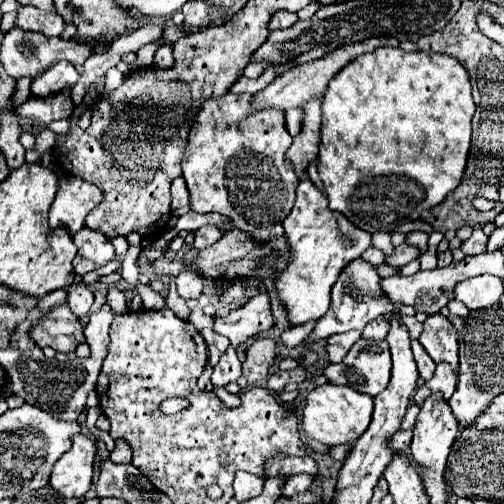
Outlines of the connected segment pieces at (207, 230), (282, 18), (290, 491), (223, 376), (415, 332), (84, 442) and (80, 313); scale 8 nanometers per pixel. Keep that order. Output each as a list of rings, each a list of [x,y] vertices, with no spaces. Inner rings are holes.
[[[201,226],[197,232],[195,232],[195,242],[193,242],[193,248],[207,248],[207,246],[213,246],[213,242],[217,242],[219,238],[223,236],[223,230],[219,230],[217,226]]]
[[[277,12],[271,22],[269,22],[269,30],[285,30],[289,26],[293,26],[293,22],[297,22],[297,14],[291,12]]]
[[[307,474],[291,476],[291,478],[285,482],[285,486],[283,486],[283,496],[285,496],[285,498],[293,498],[295,494],[305,492],[309,486],[311,486],[311,476],[307,476]]]
[[[229,346],[221,354],[217,366],[213,368],[211,382],[213,382],[213,386],[227,386],[229,382],[235,382],[239,376],[241,376],[241,362],[237,358],[237,350],[233,350],[233,346]]]
[[[403,316],[403,324],[407,326],[411,338],[419,338],[419,334],[421,334],[421,330],[423,330],[423,324],[421,324],[415,316]]]
[[[77,434],[73,436],[73,446],[67,450],[51,472],[51,488],[67,498],[83,498],[91,488],[93,480],[93,460],[95,460],[95,440]]]
[[[73,284],[69,286],[69,308],[77,318],[85,318],[93,306],[93,292],[85,284]]]

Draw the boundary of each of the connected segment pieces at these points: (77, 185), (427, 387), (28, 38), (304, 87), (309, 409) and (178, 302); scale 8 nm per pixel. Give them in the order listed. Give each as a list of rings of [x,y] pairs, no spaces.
[[[61,178],[59,190],[49,210],[49,228],[67,226],[75,234],[85,226],[87,214],[101,202],[103,194],[97,186],[85,182],[83,178]]]
[[[439,362],[433,378],[427,380],[421,388],[417,388],[413,398],[415,398],[417,404],[423,404],[423,400],[425,400],[429,394],[433,394],[433,392],[443,392],[443,398],[449,400],[451,394],[455,392],[455,386],[457,386],[457,374],[453,374],[453,368],[451,368],[451,366],[445,366],[445,362]]]
[[[13,28],[5,34],[3,38],[3,48],[1,48],[1,62],[5,66],[5,72],[13,78],[13,80],[19,80],[23,76],[29,76],[29,78],[35,78],[39,74],[43,74],[47,68],[51,68],[53,64],[61,62],[61,60],[67,60],[71,64],[83,64],[91,50],[93,50],[95,42],[91,44],[85,44],[85,42],[79,42],[79,40],[63,40],[63,38],[49,38],[41,32],[25,32],[21,28]]]
[[[367,38],[367,40],[363,40],[363,42],[339,46],[339,48],[331,50],[329,54],[325,54],[323,58],[311,60],[311,62],[305,62],[305,64],[299,64],[299,66],[295,66],[293,70],[285,72],[283,76],[277,76],[265,90],[257,92],[257,94],[255,94],[255,100],[253,100],[253,108],[255,108],[255,110],[261,110],[261,108],[267,108],[267,106],[269,106],[269,108],[289,110],[289,108],[301,108],[303,102],[309,102],[309,98],[323,98],[329,80],[331,80],[341,68],[345,68],[347,62],[351,62],[351,58],[357,58],[357,56],[361,56],[361,54],[365,54],[365,52],[373,52],[375,48],[379,48],[379,38]]]
[[[325,384],[317,386],[307,396],[307,404],[303,408],[303,430],[307,438],[315,438],[317,442],[329,446],[353,444],[367,430],[371,414],[373,414],[373,398],[369,398],[369,394],[361,394],[347,386]]]
[[[169,282],[169,286],[167,286],[167,296],[165,296],[167,306],[169,306],[179,318],[187,321],[191,310],[183,299],[179,298],[179,296],[173,296],[173,290],[175,290],[175,284]]]

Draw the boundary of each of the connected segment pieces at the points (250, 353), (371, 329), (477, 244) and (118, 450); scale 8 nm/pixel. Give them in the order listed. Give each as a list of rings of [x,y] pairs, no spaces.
[[[257,338],[247,348],[247,360],[243,362],[243,376],[249,384],[259,384],[267,378],[269,370],[277,364],[277,344],[271,338]]]
[[[385,316],[375,318],[373,322],[369,322],[369,326],[365,326],[363,330],[363,338],[365,340],[385,340],[389,334],[389,322],[385,320]]]
[[[475,228],[473,234],[471,234],[471,238],[461,244],[461,250],[467,256],[477,256],[477,254],[485,252],[485,246],[487,246],[487,236],[483,234],[481,228]]]
[[[115,440],[115,448],[111,452],[111,460],[113,462],[121,462],[121,464],[131,462],[131,446],[129,446],[129,442]]]

